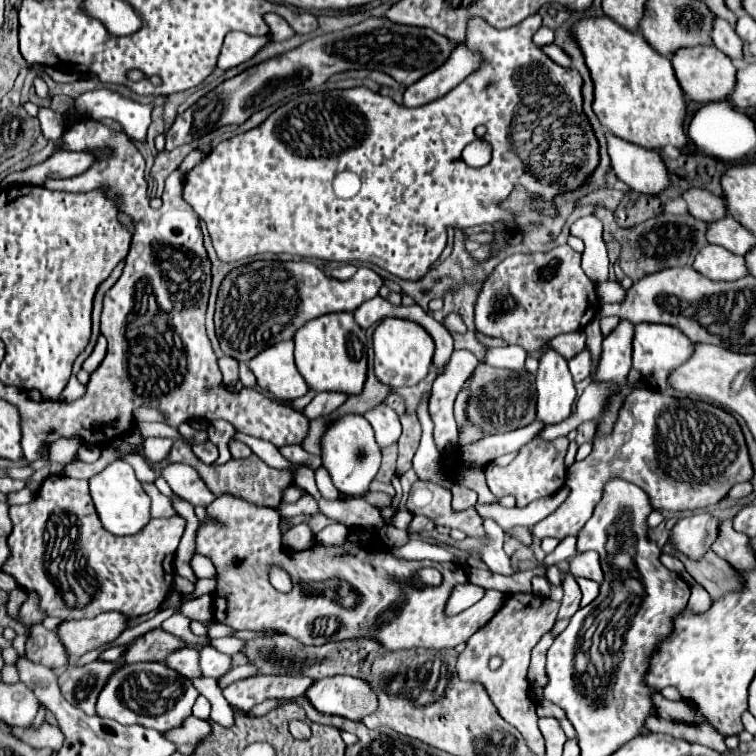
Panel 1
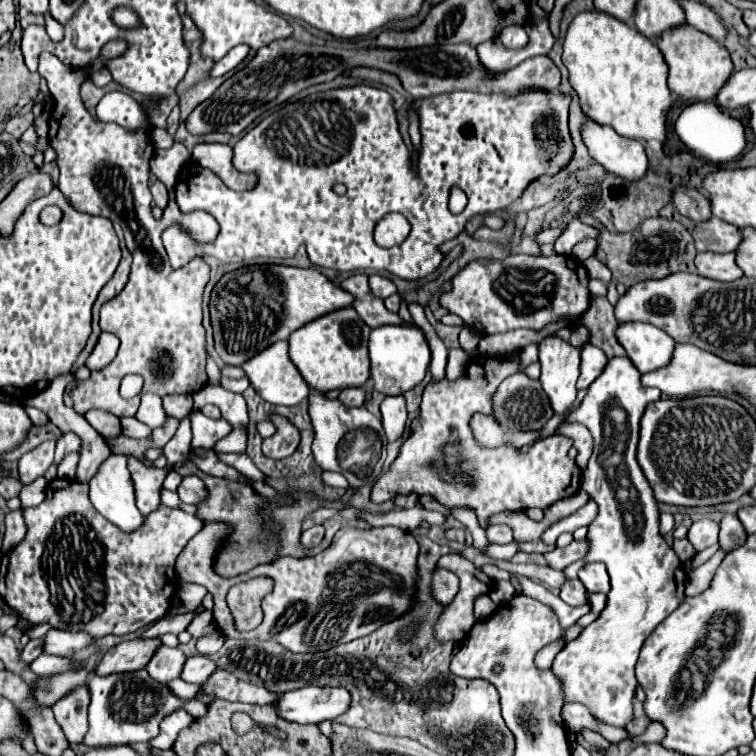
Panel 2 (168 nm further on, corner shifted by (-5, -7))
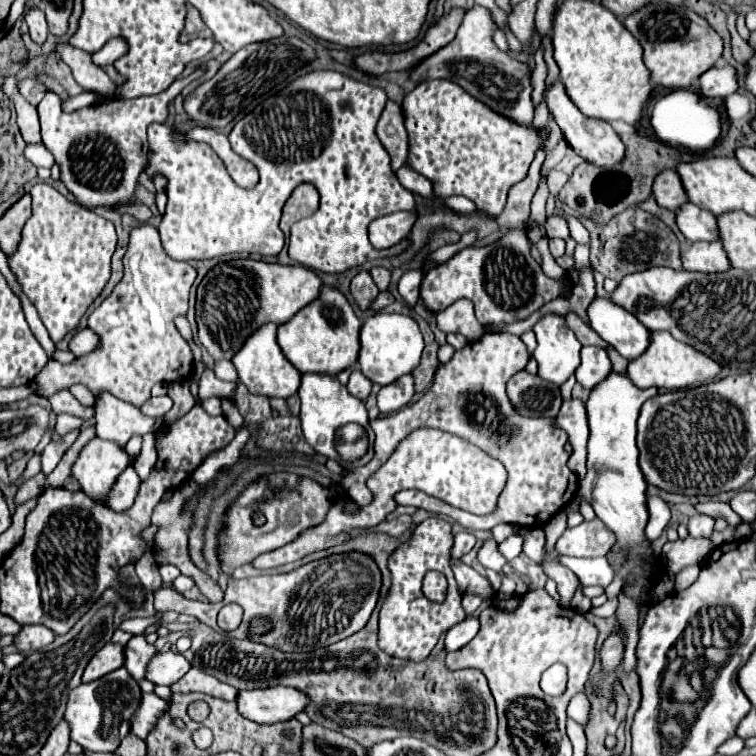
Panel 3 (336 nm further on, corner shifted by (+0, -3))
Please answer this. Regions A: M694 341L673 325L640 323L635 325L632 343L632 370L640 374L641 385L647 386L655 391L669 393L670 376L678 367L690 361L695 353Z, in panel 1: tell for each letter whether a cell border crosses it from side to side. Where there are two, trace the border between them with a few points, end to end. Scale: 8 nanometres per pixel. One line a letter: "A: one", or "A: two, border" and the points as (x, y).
A: one

